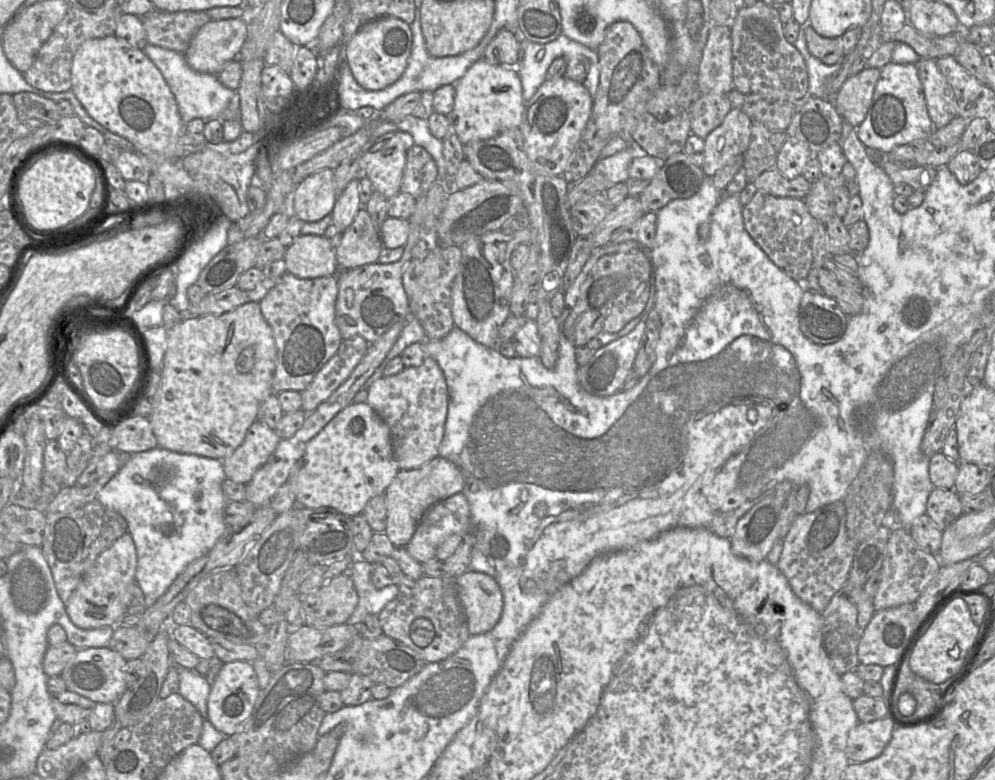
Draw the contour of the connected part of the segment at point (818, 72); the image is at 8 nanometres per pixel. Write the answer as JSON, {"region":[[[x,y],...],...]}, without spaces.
{"region":[[[800,25],[798,37],[793,45],[798,49],[805,60],[808,72],[809,95],[833,102],[834,96],[829,96],[826,93],[825,82],[830,75],[841,68],[841,61],[834,65],[825,65],[819,59],[814,57],[808,51],[804,29],[805,27]]]}

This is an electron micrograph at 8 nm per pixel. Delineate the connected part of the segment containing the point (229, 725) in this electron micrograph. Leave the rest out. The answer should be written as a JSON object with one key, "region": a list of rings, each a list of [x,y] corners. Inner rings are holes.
{"region":[[[233,661],[223,664],[208,697],[209,721],[221,733],[233,736],[251,715],[259,692],[258,676],[251,662]]]}

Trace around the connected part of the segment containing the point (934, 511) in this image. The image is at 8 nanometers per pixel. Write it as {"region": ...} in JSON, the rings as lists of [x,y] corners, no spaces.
{"region":[[[933,488],[926,503],[926,514],[938,529],[944,531],[963,514],[959,494],[954,489]]]}

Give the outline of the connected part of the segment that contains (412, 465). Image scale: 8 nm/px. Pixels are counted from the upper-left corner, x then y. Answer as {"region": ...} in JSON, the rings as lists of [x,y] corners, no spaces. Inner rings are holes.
{"region":[[[426,357],[419,367],[405,367],[393,376],[383,376],[368,389],[368,403],[388,425],[400,470],[413,470],[439,456],[448,412],[448,389],[438,363]]]}

